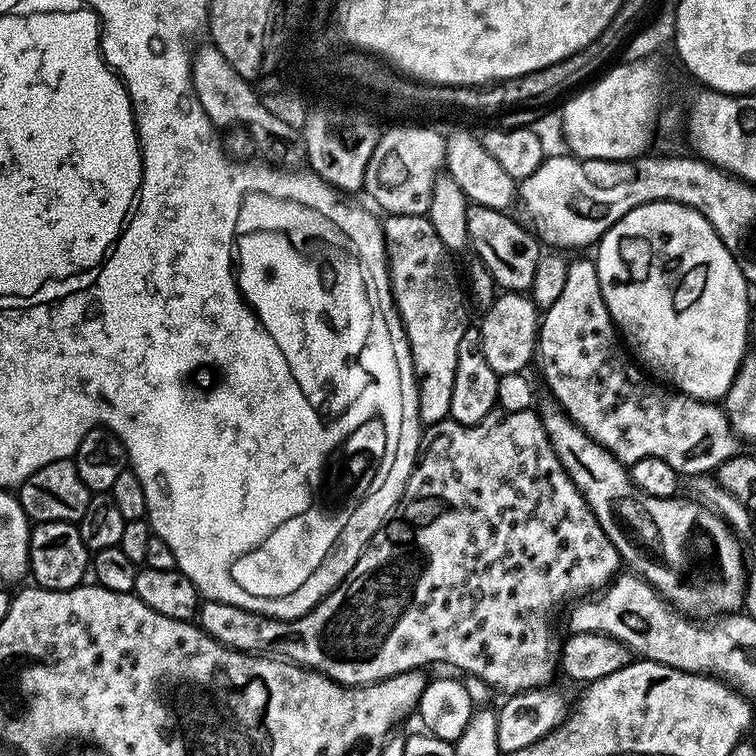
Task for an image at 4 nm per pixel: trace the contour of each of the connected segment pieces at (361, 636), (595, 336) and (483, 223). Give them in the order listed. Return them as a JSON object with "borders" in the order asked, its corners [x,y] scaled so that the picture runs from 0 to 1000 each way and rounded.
{"borders":[[[[652,542],[643,553],[638,553],[638,558],[620,566],[595,553],[578,561],[565,562],[558,577],[558,597],[550,610],[550,618],[546,619],[537,638],[521,681],[495,706],[455,771],[425,794],[417,795],[405,813],[392,820],[361,820],[358,815],[347,815],[341,810],[304,802],[299,796],[271,792],[262,811],[262,829],[290,852],[308,857],[312,862],[348,865],[361,870],[370,870],[374,862],[386,862],[386,868],[392,868],[388,878],[410,884],[414,889],[427,889],[430,894],[447,901],[448,905],[467,907],[493,905],[533,889],[560,885],[562,882],[560,878],[594,878],[598,884],[610,884],[611,888],[631,894],[638,903],[657,910],[659,914],[667,915],[665,918],[681,918],[700,915],[708,910],[724,910],[731,903],[730,898],[738,894],[743,852],[739,845],[735,848],[730,843],[730,808],[745,794],[755,795],[758,791],[767,791],[774,786],[803,778],[815,766],[821,751],[823,742],[812,717],[802,712],[780,669],[749,627],[743,611],[738,611],[738,601],[733,601],[728,590],[713,549],[704,542],[696,545]]],[[[782,343],[762,344],[758,349],[753,348],[750,356],[743,389],[738,389],[738,399],[733,399],[733,405],[728,405],[718,414],[712,440],[712,471],[713,475],[720,475],[714,487],[720,491],[720,503],[725,507],[726,516],[730,517],[726,519],[729,528],[745,540],[750,550],[778,578],[790,582],[827,616],[864,603],[880,608],[905,632],[946,626],[951,614],[976,598],[976,579],[970,575],[968,566],[963,562],[963,550],[956,538],[947,532],[921,529],[915,524],[885,516],[858,501],[832,475],[817,448],[815,430],[810,427],[810,418],[804,414],[804,406],[794,388],[787,348]]],[[[624,270],[619,276],[616,299],[619,320],[628,343],[648,357],[657,382],[669,386],[697,388],[706,373],[706,362],[717,347],[717,324],[708,311],[681,284],[671,279],[648,276],[640,271]]]]}

